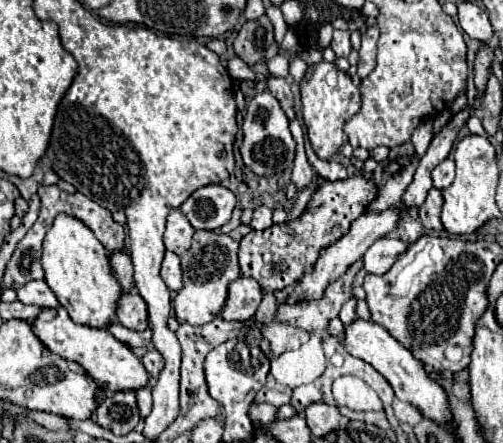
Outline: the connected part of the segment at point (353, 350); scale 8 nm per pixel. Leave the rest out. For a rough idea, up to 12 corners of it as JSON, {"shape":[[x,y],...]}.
{"shape":[[372,320],[344,324],[342,344],[434,422],[446,392]]}

